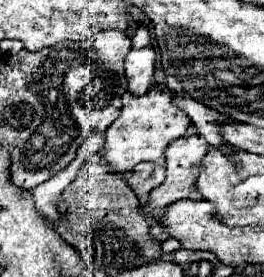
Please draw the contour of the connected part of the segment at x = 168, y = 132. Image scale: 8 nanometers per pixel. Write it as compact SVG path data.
M151 87L141 97L135 97L127 91L123 95L123 109L121 109L119 119L115 119L105 133L107 151L103 153L103 161L109 167L115 167L119 171L129 171L141 161L163 163L167 145L173 139L183 137L187 127L191 125L191 119L179 107L175 107L173 101L175 101L175 93L165 87Z

